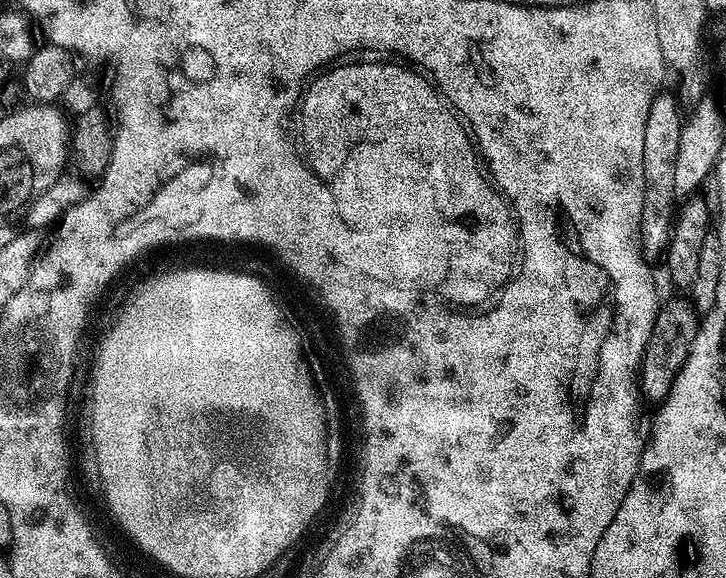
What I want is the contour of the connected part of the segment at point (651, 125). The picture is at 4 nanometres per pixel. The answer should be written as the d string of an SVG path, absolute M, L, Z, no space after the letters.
M661 94L654 98L654 102L650 106L650 118L646 118L646 135L644 136L644 141L642 145L642 170L644 171L644 193L642 194L642 220L640 222L640 250L644 253L644 259L649 262L659 261L663 257L668 245L669 236L672 235L674 217L677 215L678 211L678 197L676 191L674 190L674 162L678 162L678 138L682 138L682 126L684 125L684 120L682 115L680 116L680 111L682 111L681 105L678 103L677 97L675 95L667 96L667 94Z

